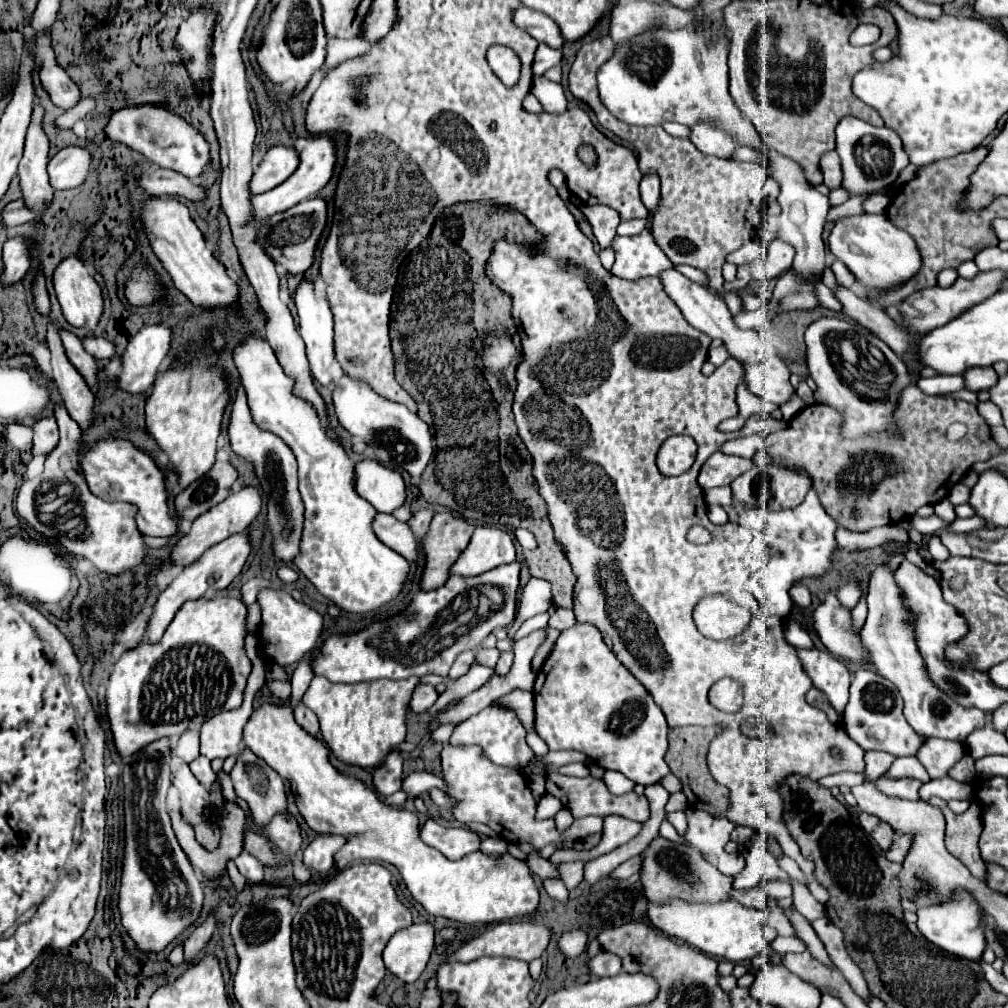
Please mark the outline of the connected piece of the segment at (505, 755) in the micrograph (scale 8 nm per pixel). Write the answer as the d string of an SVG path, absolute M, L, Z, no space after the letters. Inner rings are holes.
M491 704L489 708L481 710L479 714L471 716L469 720L461 722L455 726L451 734L451 744L479 744L485 752L487 758L491 758L495 764L509 766L509 768L523 768L531 758L533 750L525 742L525 728L521 720L517 718L515 710L501 706L501 704Z

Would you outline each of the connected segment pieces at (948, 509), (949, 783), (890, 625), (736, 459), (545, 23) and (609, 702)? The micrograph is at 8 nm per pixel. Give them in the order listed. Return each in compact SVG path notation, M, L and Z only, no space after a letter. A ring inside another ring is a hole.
M945 498L943 502L937 502L935 506L935 512L939 514L939 516L943 516L943 520L955 520L957 516L955 516L955 506Z
M953 778L929 780L919 788L919 796L923 800L929 800L933 796L941 800L969 800L971 794L973 794L973 788L969 782L957 782Z
M877 564L869 576L869 588L865 596L869 614L861 630L861 644L869 654L869 662L875 672L893 682L901 692L905 700L905 718L915 732L927 738L967 738L973 730L985 726L985 712L967 712L967 708L961 708L961 704L957 704L951 696L945 696L945 692L941 692L929 680L925 660L917 648L917 616L905 604L905 594L899 592L893 572L895 570L885 564Z
M715 452L707 464L701 468L699 474L699 484L703 490L709 490L713 486L725 486L731 484L737 476L753 468L751 458L741 458L741 456L725 456Z
M521 6L521 8L517 8L517 12L513 12L513 22L519 28L525 28L525 32L529 32L539 42L545 42L553 48L561 48L561 44L563 44L563 36L559 32L557 24L541 12Z
M575 624L563 630L543 668L537 672L535 726L549 750L577 750L599 762L605 770L617 770L641 786L659 782L669 774L663 756L667 752L667 722L653 696L605 646L591 624Z

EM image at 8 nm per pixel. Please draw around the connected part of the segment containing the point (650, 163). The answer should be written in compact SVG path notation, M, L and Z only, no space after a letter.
M609 36L583 44L569 70L569 90L595 112L599 124L615 136L633 144L639 156L641 172L655 170L661 178L661 208L653 216L653 238L671 262L689 264L707 274L707 288L723 290L721 266L725 256L743 244L743 220L747 210L747 188L769 178L767 170L757 162L717 160L697 152L689 140L673 138L661 126L629 126L607 112L597 94L597 68L611 58L615 42Z

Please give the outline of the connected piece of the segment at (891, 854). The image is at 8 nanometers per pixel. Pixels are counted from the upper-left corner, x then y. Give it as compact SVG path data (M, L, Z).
M904 835L903 838L897 838L897 840L891 844L891 848L889 848L887 852L883 850L883 854L887 856L888 860L902 863L907 855L907 850L911 848L911 844L911 837L909 835Z

